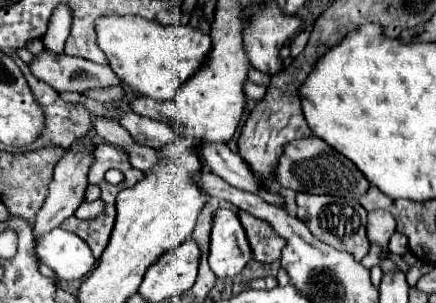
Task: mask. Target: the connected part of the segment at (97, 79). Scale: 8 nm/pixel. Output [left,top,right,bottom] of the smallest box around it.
[31,51,121,95]

